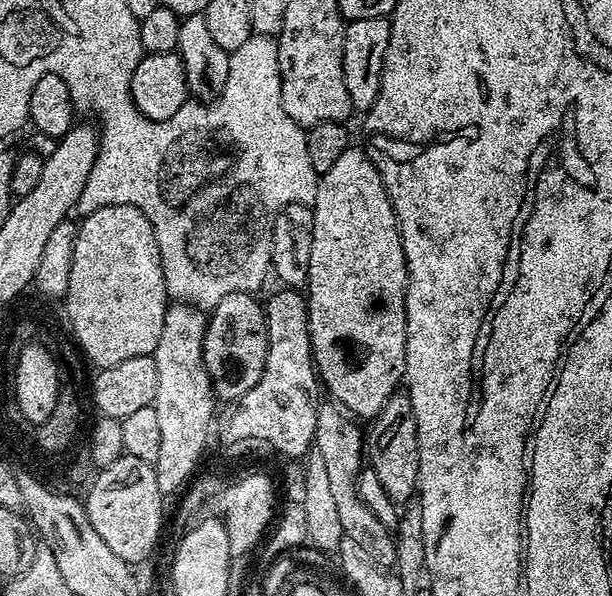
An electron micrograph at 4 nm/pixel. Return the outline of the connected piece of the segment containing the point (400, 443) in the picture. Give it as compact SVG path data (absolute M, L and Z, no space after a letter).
M397 390L382 406L382 410L378 415L371 417L369 428L366 428L366 460L374 470L374 474L378 474L382 486L386 489L386 494L390 494L390 498L398 506L408 503L411 496L417 495L418 485L420 483L420 475L418 474L418 466L420 465L420 455L418 454L418 422L414 422L414 406L410 402L407 391Z

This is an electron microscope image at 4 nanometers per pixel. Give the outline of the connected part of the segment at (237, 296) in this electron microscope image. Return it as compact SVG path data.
M250 292L226 294L207 317L208 329L204 335L204 364L213 376L212 391L217 401L237 400L246 390L250 390L262 378L268 353L266 334L266 314L264 304L256 301Z

